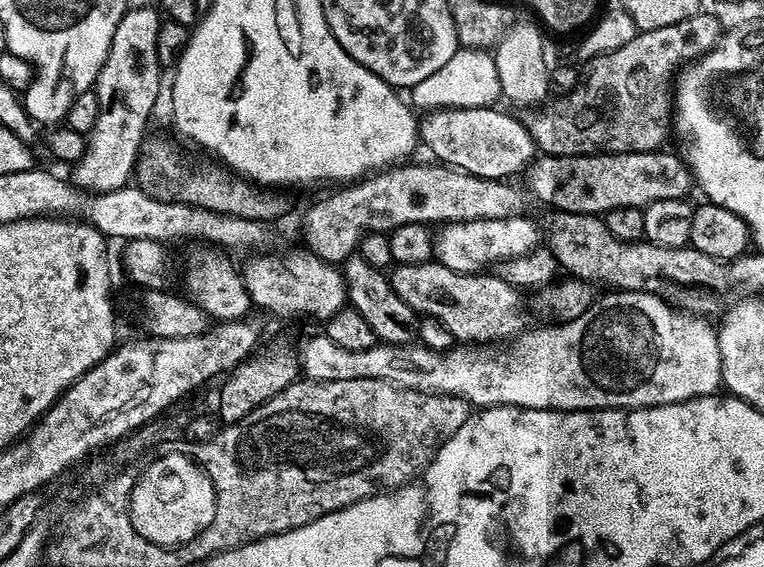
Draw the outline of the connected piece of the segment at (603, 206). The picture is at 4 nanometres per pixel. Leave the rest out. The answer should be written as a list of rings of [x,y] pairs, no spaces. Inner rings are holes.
[[[665,150],[655,152],[613,152],[594,156],[546,156],[537,155],[526,169],[528,188],[544,204],[560,212],[587,212],[605,214],[615,208],[634,207],[643,209],[645,205],[659,199],[683,200],[688,196],[688,187],[694,184],[690,168],[679,155],[671,156]]]

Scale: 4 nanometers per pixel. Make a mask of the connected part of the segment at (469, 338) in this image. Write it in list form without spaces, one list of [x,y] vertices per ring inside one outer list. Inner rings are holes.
[[[429,262],[426,264],[396,264],[391,269],[390,279],[392,289],[418,314],[424,312],[433,316],[456,342],[488,342],[484,340],[500,340],[517,335],[520,324],[520,296],[515,287],[507,284],[491,274],[473,274],[470,272],[455,272],[446,266]]]

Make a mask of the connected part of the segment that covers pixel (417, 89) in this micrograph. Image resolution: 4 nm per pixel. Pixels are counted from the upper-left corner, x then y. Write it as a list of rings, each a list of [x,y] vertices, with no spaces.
[[[461,47],[442,66],[442,70],[434,70],[430,78],[422,78],[410,89],[411,103],[417,109],[435,110],[437,108],[487,108],[501,99],[500,83],[498,82],[498,66],[496,57],[491,51],[483,48]]]

